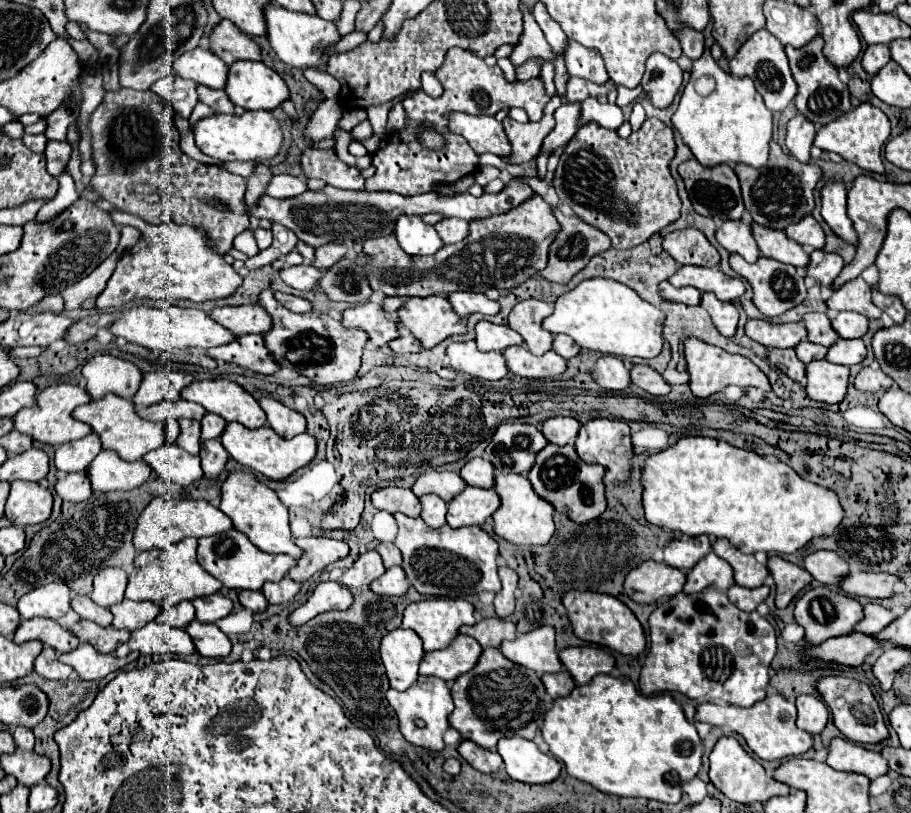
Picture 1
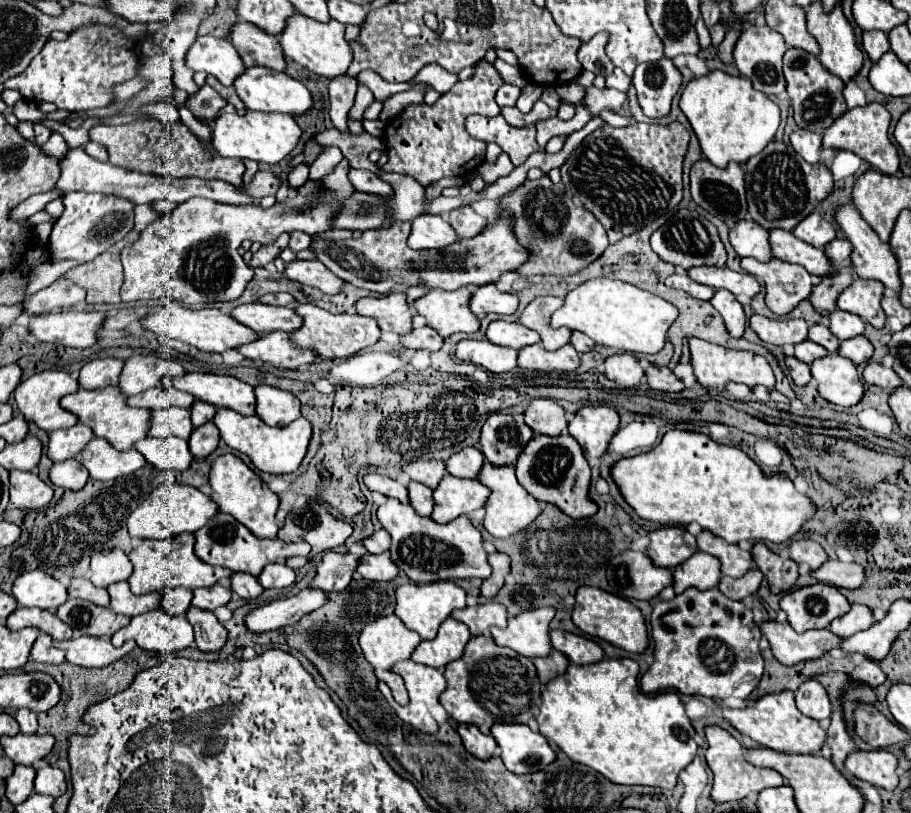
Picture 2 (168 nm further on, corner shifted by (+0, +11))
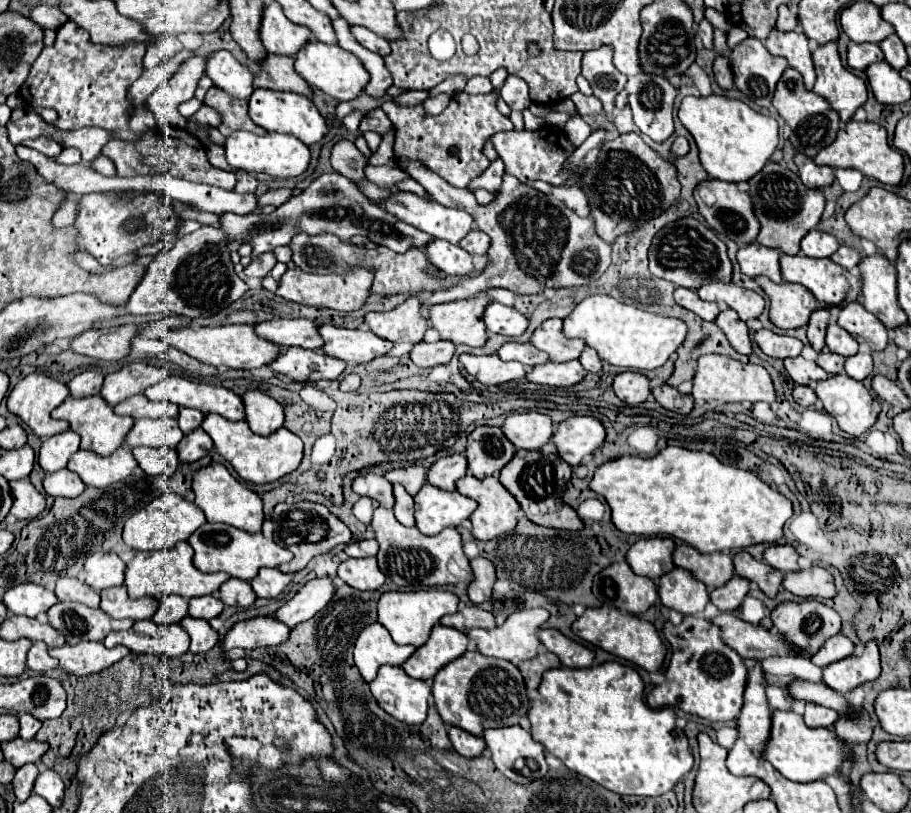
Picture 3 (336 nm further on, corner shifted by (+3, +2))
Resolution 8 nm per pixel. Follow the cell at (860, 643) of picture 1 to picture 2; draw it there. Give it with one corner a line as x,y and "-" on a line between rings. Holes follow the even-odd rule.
763,621
759,625
761,635
769,641
775,659
783,665
797,665
801,661
823,657
831,647
839,647
843,639
833,635
829,629
797,633
787,621

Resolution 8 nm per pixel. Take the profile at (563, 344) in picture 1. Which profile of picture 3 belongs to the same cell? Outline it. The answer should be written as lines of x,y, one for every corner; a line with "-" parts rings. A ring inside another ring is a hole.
584,348
578,360
580,360
580,364
584,366
584,370
588,370
588,372
598,372
598,370
602,368
602,360
598,358
596,350
590,350
590,348

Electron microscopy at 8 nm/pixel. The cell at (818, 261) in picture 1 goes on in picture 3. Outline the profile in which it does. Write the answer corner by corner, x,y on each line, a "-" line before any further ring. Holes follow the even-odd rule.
840,246
830,258
832,258
836,264
844,266
846,270
852,270
852,268
860,262
860,252
854,250
854,248
848,248
848,246

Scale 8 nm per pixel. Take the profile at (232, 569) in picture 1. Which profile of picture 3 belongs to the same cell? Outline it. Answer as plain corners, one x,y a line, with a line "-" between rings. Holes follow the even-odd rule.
206,522
188,538
188,544
194,548
194,566
200,572
228,572
230,576
240,580
252,580
260,568
278,568
280,564
294,558
290,550
280,548
274,540
264,538
260,532
250,534
228,524

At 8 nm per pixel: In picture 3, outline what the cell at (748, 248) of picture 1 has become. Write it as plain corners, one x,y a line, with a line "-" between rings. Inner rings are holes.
750,242
738,250
736,258
746,276
754,278
762,274
768,276
772,282
782,282
780,266
778,266
778,258
780,258
778,250
760,246
758,242

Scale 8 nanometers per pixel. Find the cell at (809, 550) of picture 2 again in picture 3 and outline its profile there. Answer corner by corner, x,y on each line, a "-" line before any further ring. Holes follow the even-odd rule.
776,544
776,546
770,546
770,548
764,552
764,560
766,560
770,566
774,566
776,570
784,572
784,574
800,570
798,558
800,558
800,554
798,554
796,548
790,546
790,544

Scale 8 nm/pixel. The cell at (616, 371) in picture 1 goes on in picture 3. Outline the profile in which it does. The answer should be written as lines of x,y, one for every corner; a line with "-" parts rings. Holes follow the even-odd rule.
626,370
626,372
614,376
612,390
620,400
624,400
630,406
636,406
636,404
640,404
640,402
644,402
648,398
650,382
648,382
648,378
644,374

